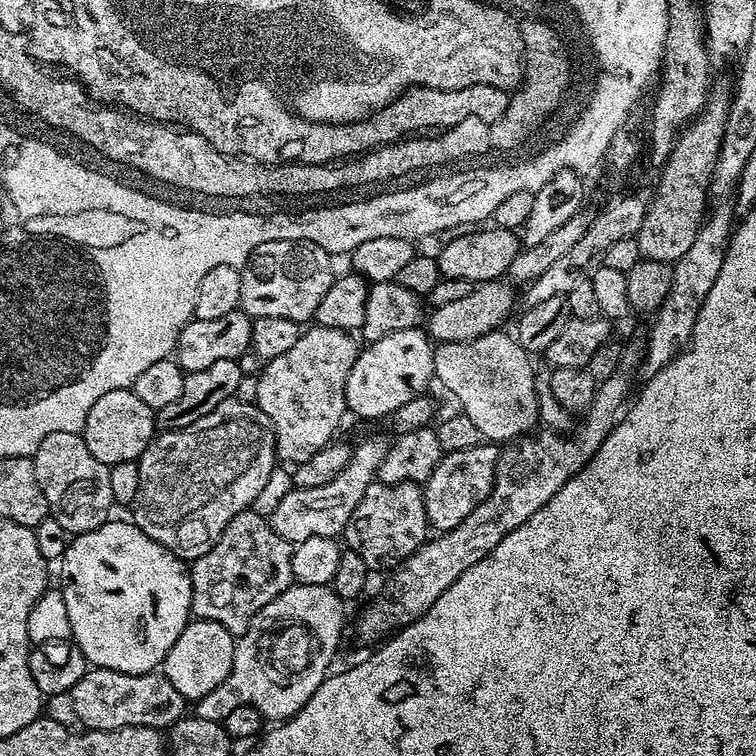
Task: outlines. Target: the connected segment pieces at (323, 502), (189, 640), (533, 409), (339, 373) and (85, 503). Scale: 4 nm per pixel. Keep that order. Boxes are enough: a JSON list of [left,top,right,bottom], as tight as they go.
[[270,436,389,546],[162,618,237,702],[432,330,538,444],[254,327,362,466],[31,432,114,534]]

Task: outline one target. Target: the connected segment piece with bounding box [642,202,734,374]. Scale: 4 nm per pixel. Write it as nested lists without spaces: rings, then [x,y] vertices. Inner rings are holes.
[[[720,202],[716,209],[700,225],[690,250],[682,254],[672,265],[672,281],[670,294],[662,302],[662,306],[651,317],[652,329],[646,335],[646,343],[642,353],[642,368],[651,374],[662,370],[678,353],[685,351],[688,341],[692,339],[694,322],[698,322],[698,314],[702,310],[702,302],[706,302],[706,294],[710,294],[710,286],[714,286],[714,278],[718,278],[718,270],[722,270],[724,255],[728,249],[728,240],[734,231],[734,208],[731,203]]]

